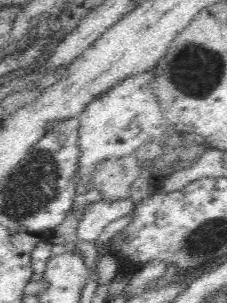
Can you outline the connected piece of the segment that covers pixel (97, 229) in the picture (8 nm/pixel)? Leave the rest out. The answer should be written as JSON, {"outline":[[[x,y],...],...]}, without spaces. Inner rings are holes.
{"outline":[[[129,198],[124,201],[97,201],[88,206],[77,229],[81,240],[95,242],[105,227],[127,215],[133,215],[136,205]]]}

